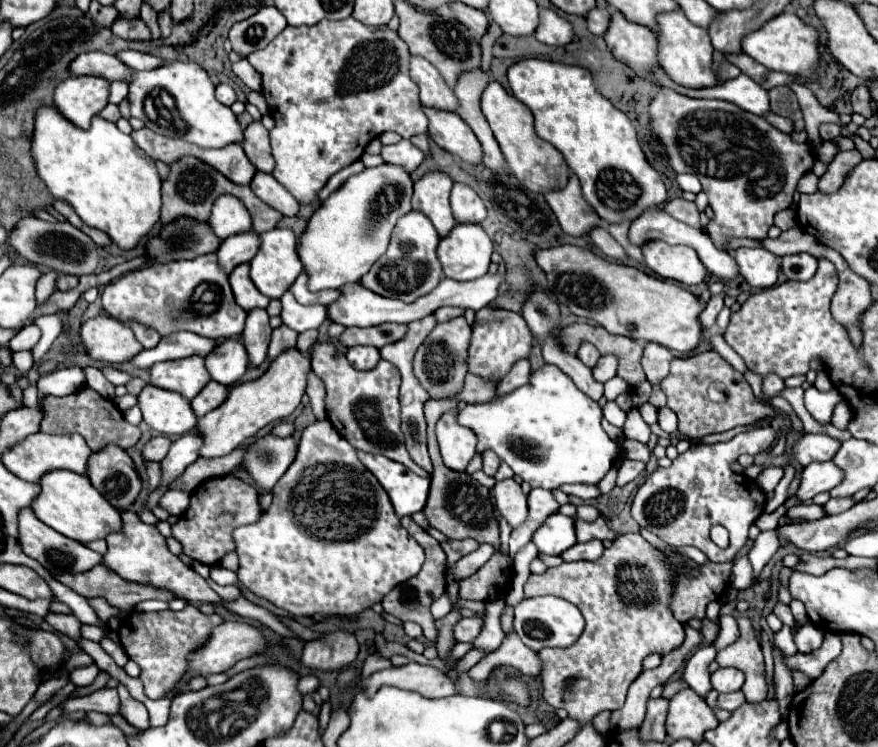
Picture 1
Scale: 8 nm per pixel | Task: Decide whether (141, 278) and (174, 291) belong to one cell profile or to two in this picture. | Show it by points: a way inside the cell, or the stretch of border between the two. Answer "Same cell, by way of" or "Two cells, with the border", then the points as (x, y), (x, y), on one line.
Same cell, by way of (158, 282)

